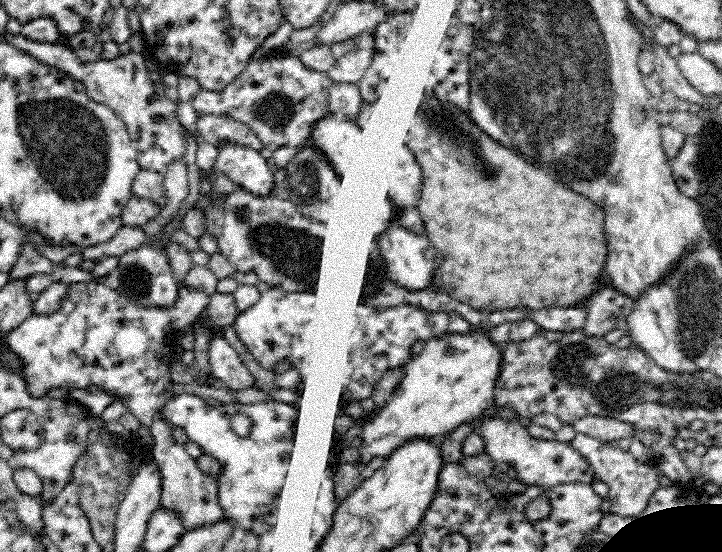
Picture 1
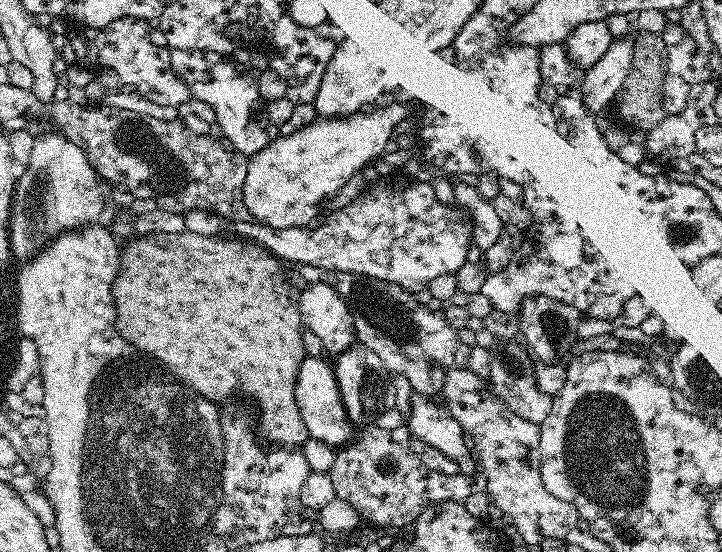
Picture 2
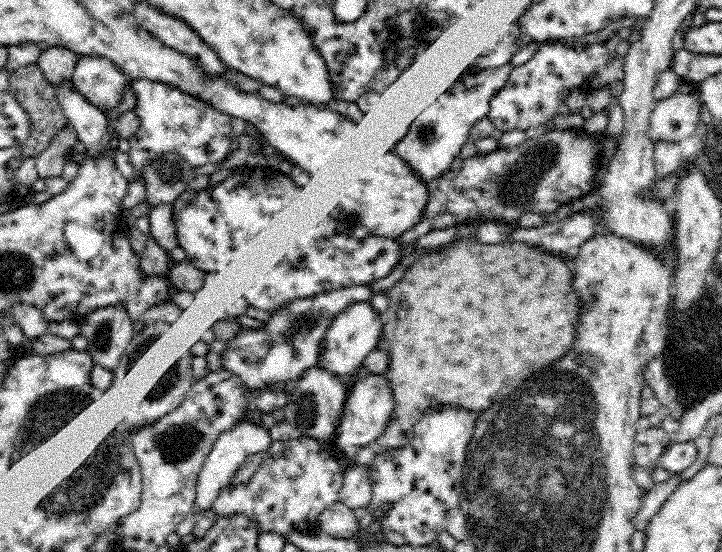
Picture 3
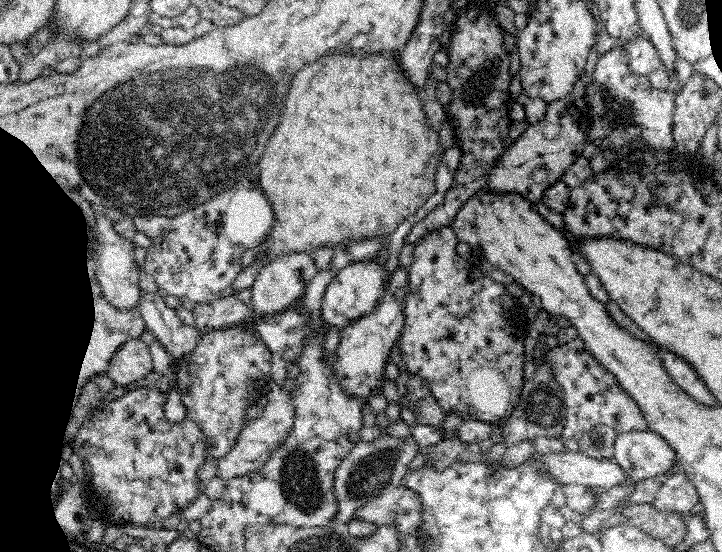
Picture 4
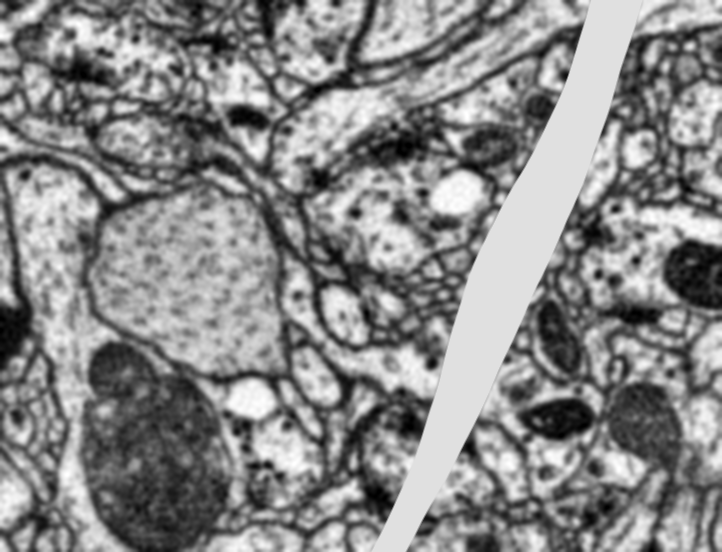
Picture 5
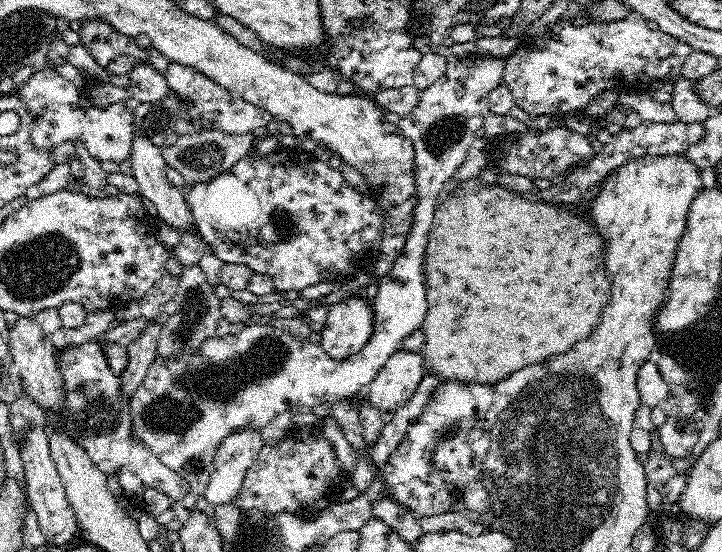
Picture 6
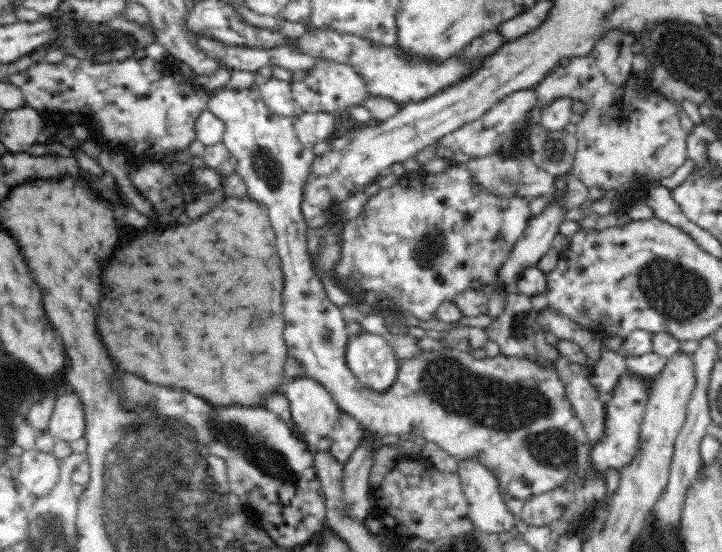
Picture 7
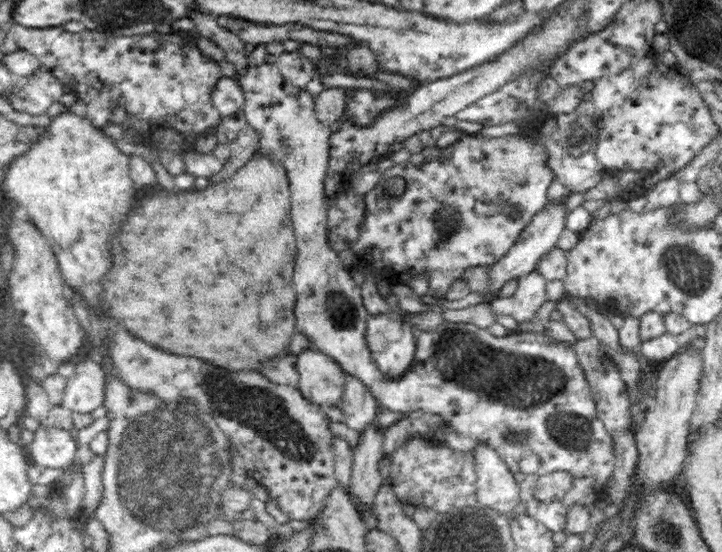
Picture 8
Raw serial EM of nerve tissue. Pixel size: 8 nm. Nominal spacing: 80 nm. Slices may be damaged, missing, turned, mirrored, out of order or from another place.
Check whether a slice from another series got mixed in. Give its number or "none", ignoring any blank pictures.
none

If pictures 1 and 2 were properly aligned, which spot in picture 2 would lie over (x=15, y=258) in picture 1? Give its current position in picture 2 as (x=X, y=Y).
(x=674, y=349)

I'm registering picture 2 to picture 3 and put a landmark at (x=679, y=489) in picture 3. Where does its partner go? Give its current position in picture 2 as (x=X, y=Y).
(x=8, y=483)

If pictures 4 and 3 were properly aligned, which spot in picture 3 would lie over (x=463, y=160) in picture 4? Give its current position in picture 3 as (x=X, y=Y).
(x=448, y=212)

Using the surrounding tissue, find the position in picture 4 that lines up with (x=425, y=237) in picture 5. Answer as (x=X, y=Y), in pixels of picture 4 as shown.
(x=441, y=375)

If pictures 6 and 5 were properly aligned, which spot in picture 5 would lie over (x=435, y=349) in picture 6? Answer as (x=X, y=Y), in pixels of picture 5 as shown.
(x=273, y=343)

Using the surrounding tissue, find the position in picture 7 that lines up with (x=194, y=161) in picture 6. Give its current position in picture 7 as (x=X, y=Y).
(x=513, y=185)

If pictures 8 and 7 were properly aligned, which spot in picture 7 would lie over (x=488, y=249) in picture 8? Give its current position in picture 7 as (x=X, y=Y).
(x=476, y=274)

